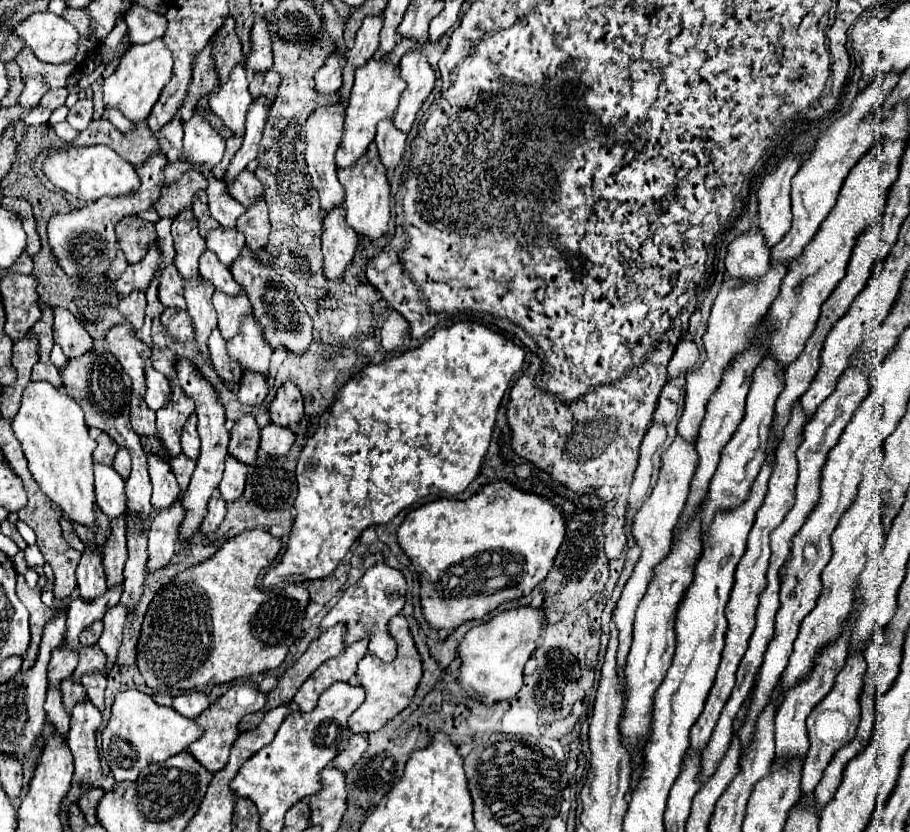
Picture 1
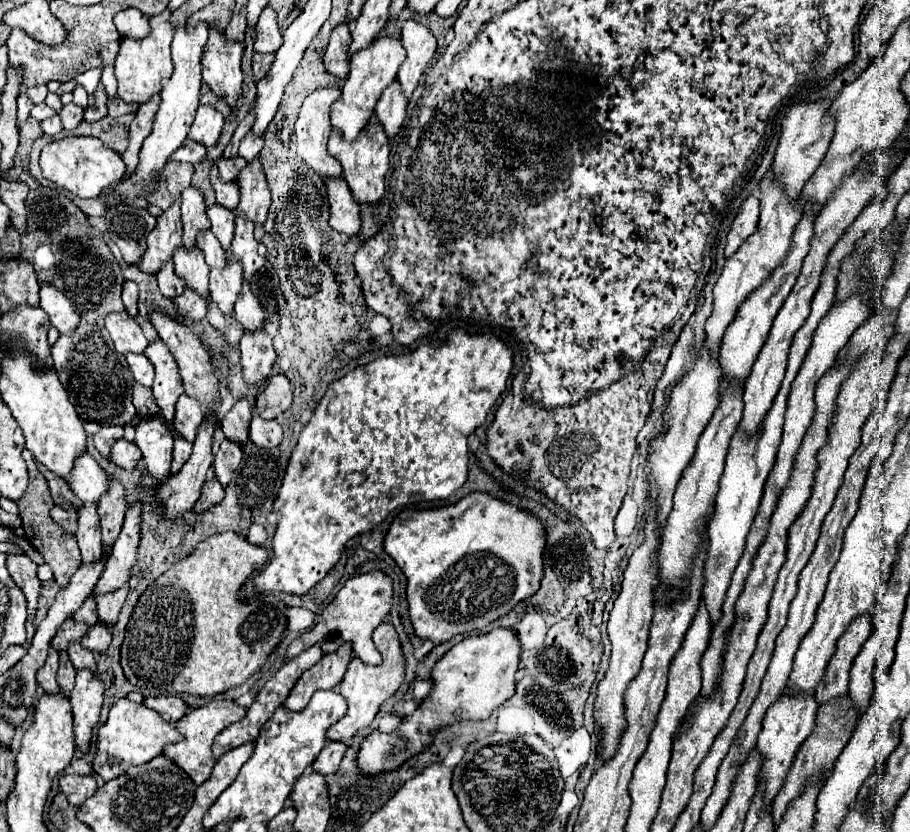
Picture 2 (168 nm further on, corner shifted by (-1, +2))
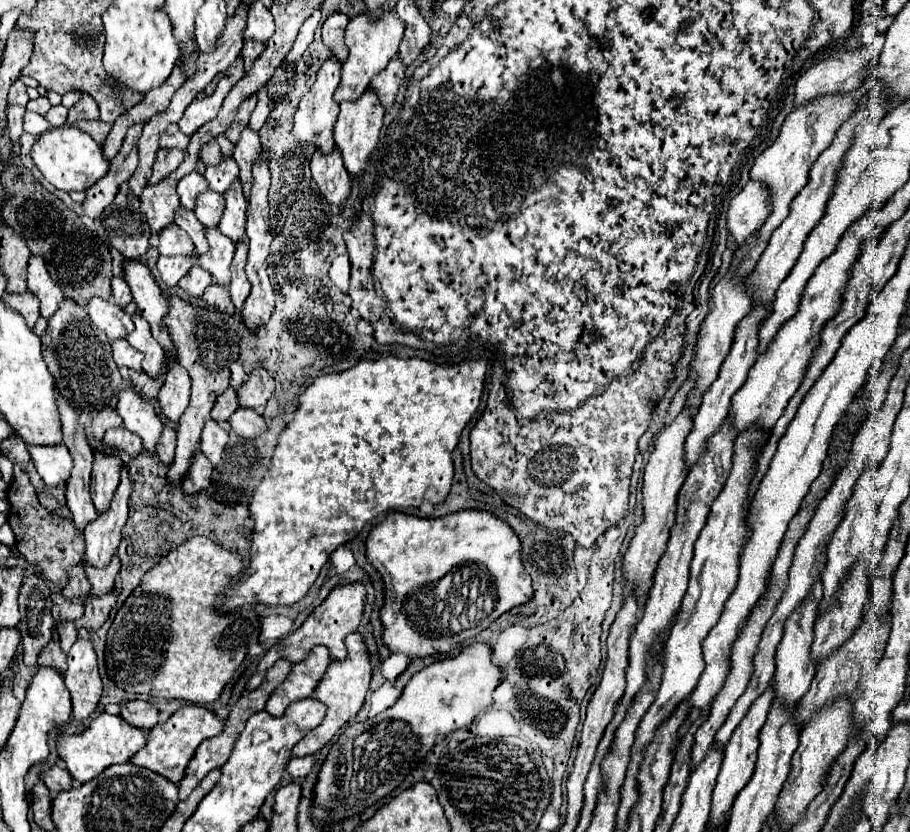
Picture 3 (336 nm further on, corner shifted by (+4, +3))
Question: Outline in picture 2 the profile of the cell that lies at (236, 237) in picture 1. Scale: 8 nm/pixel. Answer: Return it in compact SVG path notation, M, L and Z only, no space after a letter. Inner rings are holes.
M215 204L207 210L207 218L211 222L211 232L217 236L223 250L227 250L231 246L231 240L235 234L235 230L233 230L235 228L235 212Z

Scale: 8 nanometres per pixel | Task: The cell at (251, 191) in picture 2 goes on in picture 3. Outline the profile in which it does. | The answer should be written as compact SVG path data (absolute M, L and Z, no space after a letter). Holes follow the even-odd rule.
M246 127L238 139L238 143L234 145L234 159L240 167L240 183L244 189L244 195L250 195L250 187L252 187L252 163L254 159L260 155L260 137L258 131L252 131L250 127Z

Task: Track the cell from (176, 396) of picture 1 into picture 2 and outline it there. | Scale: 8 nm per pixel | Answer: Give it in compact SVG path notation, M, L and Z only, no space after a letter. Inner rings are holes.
M157 340L147 346L145 356L155 366L155 384L153 384L153 396L161 408L161 416L165 418L167 426L173 426L173 414L177 398L183 394L183 380L179 376L177 364L169 352L169 348Z

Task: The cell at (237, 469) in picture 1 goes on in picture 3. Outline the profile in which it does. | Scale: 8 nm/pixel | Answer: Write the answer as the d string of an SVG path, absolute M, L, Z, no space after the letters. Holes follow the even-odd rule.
M212 417L206 419L206 427L202 429L202 439L200 439L200 451L212 461L212 465L220 463L226 443L228 443L228 431Z

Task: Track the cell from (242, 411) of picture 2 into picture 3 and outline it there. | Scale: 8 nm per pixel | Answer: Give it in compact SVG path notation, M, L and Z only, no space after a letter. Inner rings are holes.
M228 387L222 395L218 395L216 403L214 403L214 411L210 413L214 419L218 419L218 423L226 423L228 417L238 409L238 399L236 399L236 391L232 387Z

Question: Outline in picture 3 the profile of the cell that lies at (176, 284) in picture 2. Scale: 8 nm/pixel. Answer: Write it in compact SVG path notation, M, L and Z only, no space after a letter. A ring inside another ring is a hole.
M198 255L194 259L186 259L186 257L162 257L158 259L158 271L160 271L160 277L166 285L176 285L188 271L192 265L198 263Z

